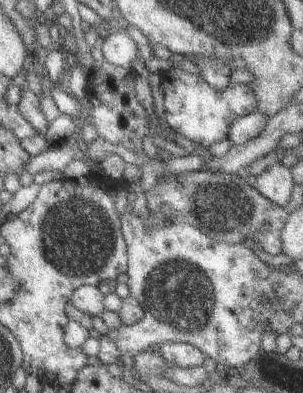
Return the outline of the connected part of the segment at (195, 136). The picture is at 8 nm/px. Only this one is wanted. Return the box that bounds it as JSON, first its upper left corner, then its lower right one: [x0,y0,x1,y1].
[160,67,256,147]

